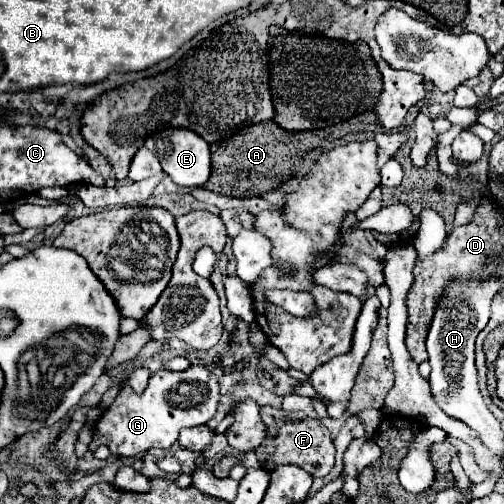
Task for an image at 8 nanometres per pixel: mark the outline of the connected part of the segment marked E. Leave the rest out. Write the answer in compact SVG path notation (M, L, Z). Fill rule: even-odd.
M189 129L159 131L159 133L151 135L149 141L145 141L145 147L159 157L163 171L173 179L173 183L177 183L181 187L191 187L191 189L203 187L205 181L209 181L209 177L211 177L209 143L205 143L201 137L197 137L197 133L193 133Z

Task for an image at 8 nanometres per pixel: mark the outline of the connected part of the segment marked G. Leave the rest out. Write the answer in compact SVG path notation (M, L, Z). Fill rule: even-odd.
M191 365L185 371L159 369L151 375L147 389L135 395L131 387L123 387L111 407L97 419L93 427L93 441L89 445L95 451L99 445L107 445L113 455L133 457L145 453L151 447L171 447L179 431L185 427L205 425L217 411L219 403L219 381L209 367Z

